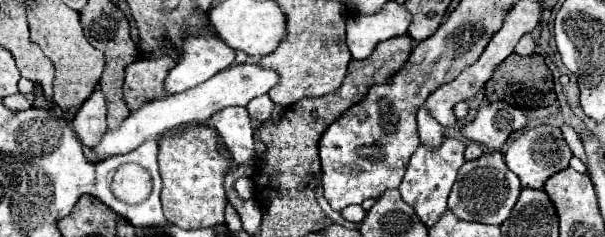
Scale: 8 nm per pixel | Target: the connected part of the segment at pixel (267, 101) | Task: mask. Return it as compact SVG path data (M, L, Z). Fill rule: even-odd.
M261 95L261 97L255 97L249 105L247 105L247 111L249 111L249 117L257 119L257 121L267 121L267 117L271 115L273 111L273 101L269 95Z

